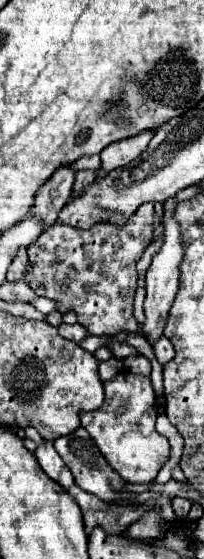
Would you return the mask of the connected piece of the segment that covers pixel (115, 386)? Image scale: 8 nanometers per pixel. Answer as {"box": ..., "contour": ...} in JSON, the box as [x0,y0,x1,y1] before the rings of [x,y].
{"box":[80,370,170,484],"contour":[[[128,370],[118,372],[112,380],[104,382],[106,398],[104,404],[94,412],[84,412],[80,416],[82,426],[88,430],[108,464],[132,484],[148,484],[156,478],[158,470],[166,464],[170,456],[170,444],[154,428],[156,412],[156,394],[148,376],[138,376]]]}

